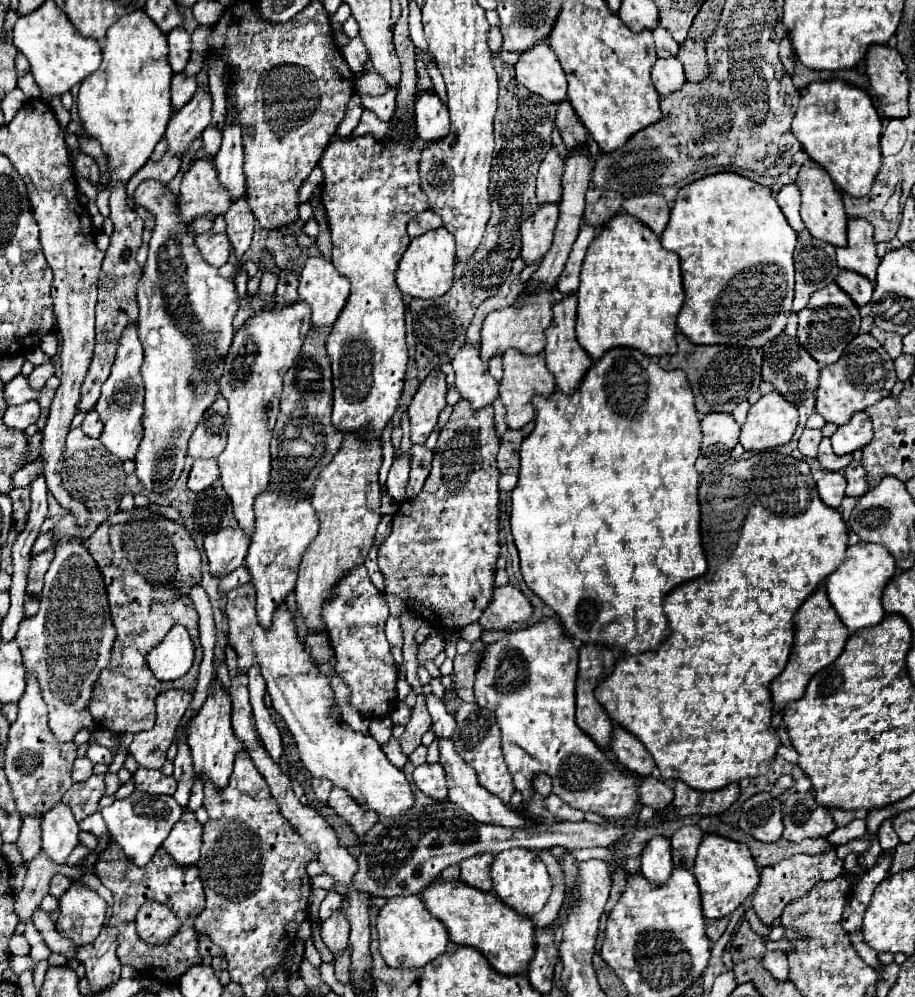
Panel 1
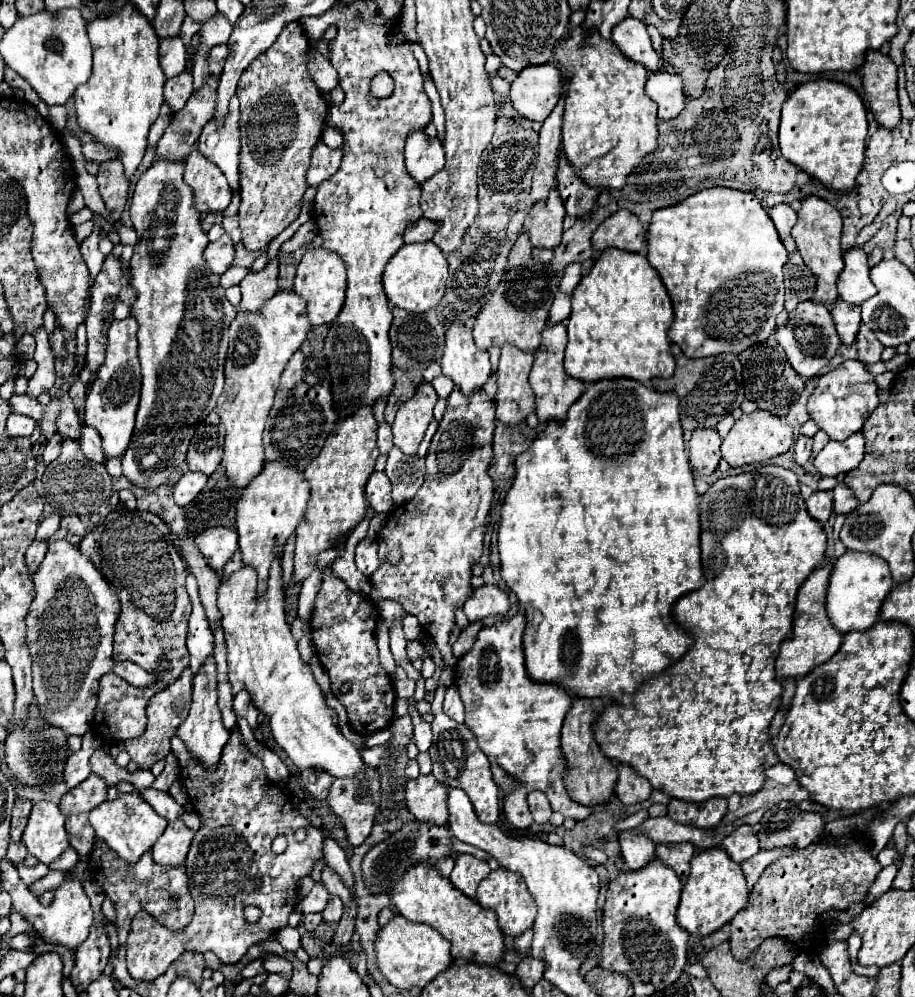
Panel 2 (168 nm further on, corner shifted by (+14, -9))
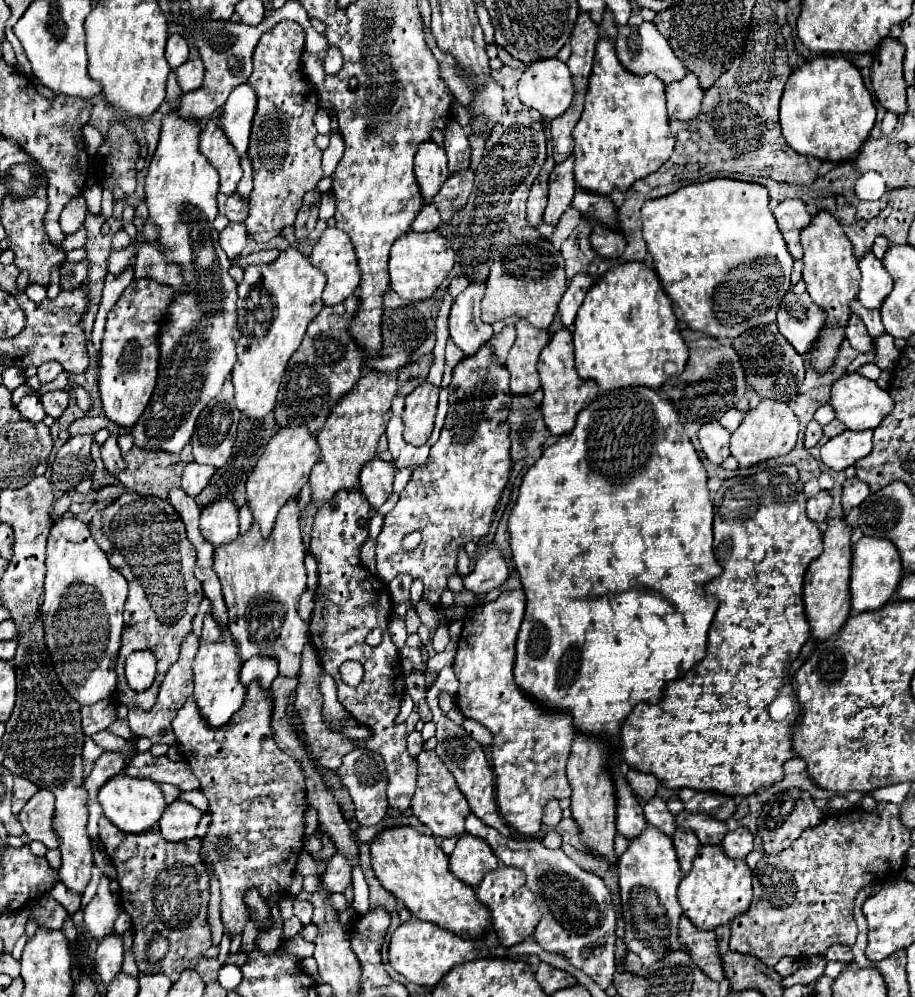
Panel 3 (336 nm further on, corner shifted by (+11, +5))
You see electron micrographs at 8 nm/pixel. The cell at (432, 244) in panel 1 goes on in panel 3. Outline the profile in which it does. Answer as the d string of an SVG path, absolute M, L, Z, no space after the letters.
M407 231L391 247L391 259L389 259L391 289L403 299L425 301L435 295L441 281L453 269L453 263L455 263L455 253L453 253L451 241L447 237L443 237L437 231L429 231L429 233Z

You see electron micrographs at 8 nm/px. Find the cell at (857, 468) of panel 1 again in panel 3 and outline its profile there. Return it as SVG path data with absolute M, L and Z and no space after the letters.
M859 477L847 479L843 485L843 511L849 513L853 507L861 505L869 495L869 485L865 481L859 481Z

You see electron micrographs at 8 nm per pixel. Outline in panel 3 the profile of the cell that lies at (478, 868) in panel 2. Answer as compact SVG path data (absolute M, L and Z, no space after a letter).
M469 833L457 839L457 847L449 857L451 873L457 879L463 879L469 887L477 887L491 869L497 869L497 865L499 859L491 847L483 839Z

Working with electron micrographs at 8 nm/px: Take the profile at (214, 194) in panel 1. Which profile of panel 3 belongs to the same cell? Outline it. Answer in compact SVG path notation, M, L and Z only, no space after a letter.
M211 117L205 123L205 129L201 133L201 153L211 161L213 167L217 167L221 175L221 193L225 195L235 193L243 173L239 165L241 157L227 141L227 135L223 133L223 129L219 129L217 117Z

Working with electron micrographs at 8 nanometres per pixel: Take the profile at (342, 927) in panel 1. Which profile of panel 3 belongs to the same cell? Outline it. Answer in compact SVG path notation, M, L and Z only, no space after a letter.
M337 853L331 859L327 873L323 875L323 887L335 893L343 893L347 885L351 885L351 861L347 861L347 857Z

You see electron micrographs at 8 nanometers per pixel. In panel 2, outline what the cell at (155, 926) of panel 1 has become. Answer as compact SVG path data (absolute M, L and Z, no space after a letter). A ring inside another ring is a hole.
M238 731L230 735L230 741L226 743L222 751L222 759L218 763L218 769L214 773L206 771L200 763L192 759L192 755L186 751L184 743L178 737L172 737L172 751L176 753L180 761L180 779L184 787L188 787L188 799L192 807L196 809L202 825L196 831L188 857L186 857L186 875L188 875L188 887L192 893L192 899L196 903L194 919L190 921L188 927L182 931L168 931L166 927L160 927L152 915L146 915L146 911L138 911L138 915L130 923L130 933L126 939L126 963L128 971L134 979L148 981L156 979L160 971L166 971L170 963L182 955L184 951L198 951L206 953L212 951L222 963L238 963L250 945L256 941L266 941L272 935L276 935L284 925L288 925L288 915L296 909L296 897L298 893L294 887L298 887L298 881L306 877L316 861L322 859L322 839L324 833L316 827L310 825L310 821L302 815L296 815L292 809L290 795L286 793L286 787L274 785L266 781L264 767L262 763L246 749L242 737ZM298 829L306 829L306 839L296 841L294 833ZM274 831L290 831L288 837L288 847L284 853L276 855L272 853L272 841L274 841ZM256 877L260 877L260 885L256 885ZM252 903L262 911L260 919L256 923L248 923L244 917L244 905Z

